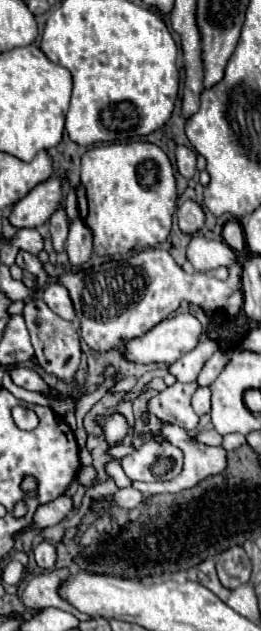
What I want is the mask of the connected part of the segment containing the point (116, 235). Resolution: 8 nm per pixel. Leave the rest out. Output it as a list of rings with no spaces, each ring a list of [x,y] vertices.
[[[111,143],[89,149],[81,159],[81,181],[75,193],[81,219],[93,233],[97,255],[157,247],[171,233],[177,211],[173,167],[169,157],[153,143]]]

